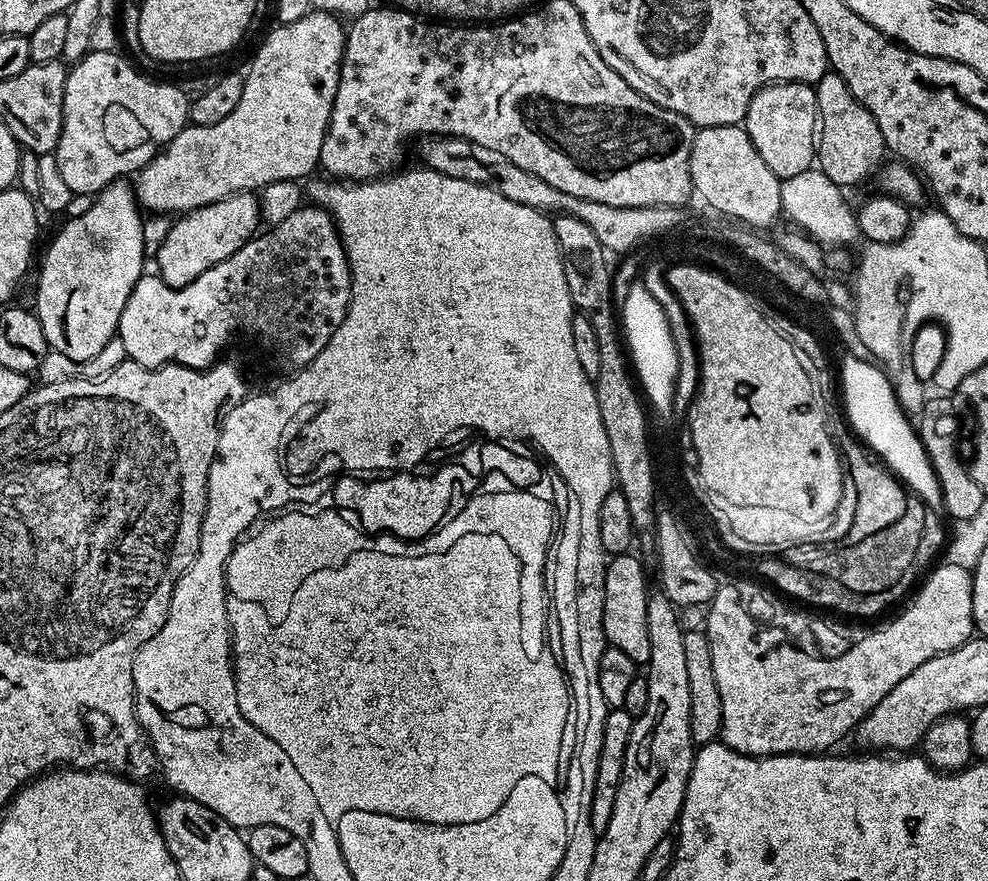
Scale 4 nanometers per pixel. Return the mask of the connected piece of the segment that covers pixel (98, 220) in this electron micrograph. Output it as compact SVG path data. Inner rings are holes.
M121 178L113 184L107 184L100 192L97 192L85 212L65 219L64 229L53 238L52 245L49 246L48 253L44 256L44 265L40 268L40 285L36 288L36 304L34 303L35 314L42 322L42 330L46 334L51 351L66 354L66 358L71 360L89 360L94 358L94 354L98 354L98 350L102 350L102 346L106 346L106 342L110 342L117 335L122 310L141 276L146 272L144 268L144 224L140 221L140 215L142 212L138 207L133 185L127 179Z

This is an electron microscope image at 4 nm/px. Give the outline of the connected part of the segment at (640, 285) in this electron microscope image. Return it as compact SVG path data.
M637 280L630 286L628 296L620 306L620 320L632 370L649 407L652 406L660 418L674 416L674 394L679 366L678 348L660 302L650 294L642 280Z

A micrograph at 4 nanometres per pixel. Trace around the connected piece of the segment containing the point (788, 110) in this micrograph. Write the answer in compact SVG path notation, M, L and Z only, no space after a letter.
M767 84L750 98L742 127L750 142L754 142L754 150L762 154L762 162L766 162L781 180L802 174L813 167L818 147L815 87L811 84Z

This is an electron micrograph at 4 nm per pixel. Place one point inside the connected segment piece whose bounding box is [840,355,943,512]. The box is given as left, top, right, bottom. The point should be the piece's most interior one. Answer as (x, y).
(873, 413)

